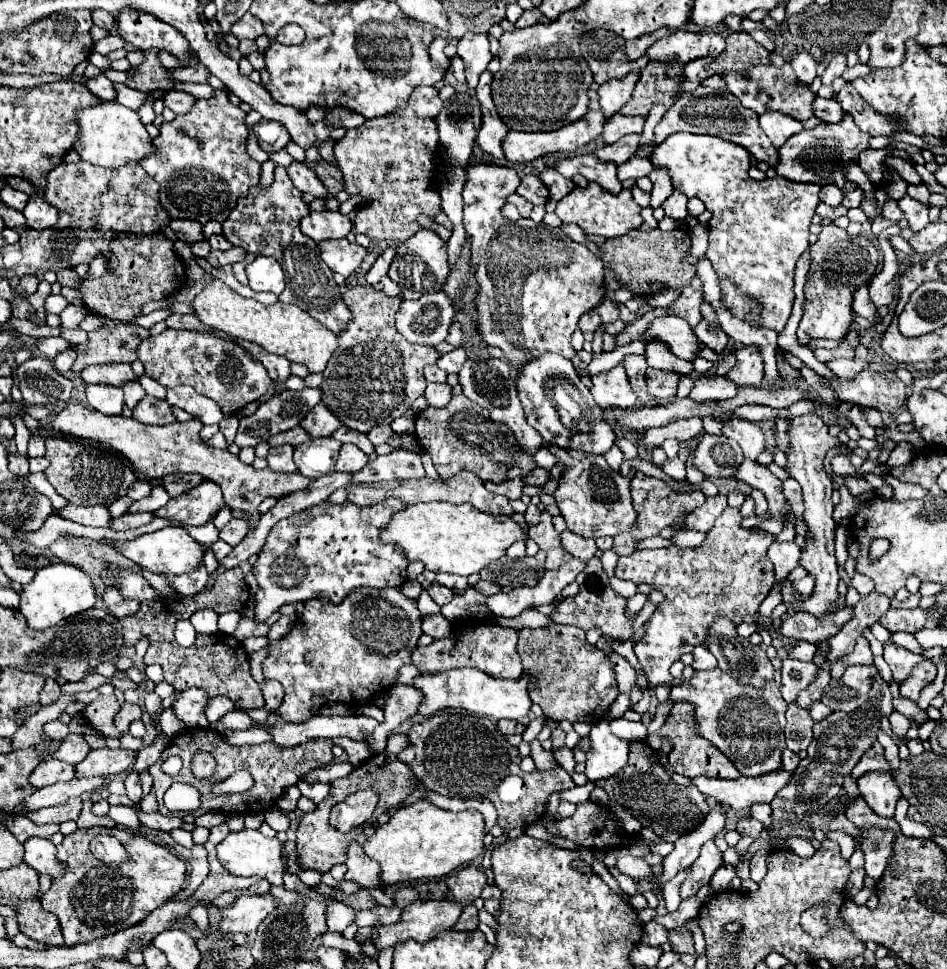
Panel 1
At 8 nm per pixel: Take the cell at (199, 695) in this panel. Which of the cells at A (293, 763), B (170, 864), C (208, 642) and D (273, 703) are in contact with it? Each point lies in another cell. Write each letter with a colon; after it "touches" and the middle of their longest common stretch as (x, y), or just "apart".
A: touches (199, 729)
B: apart
C: touches (199, 688)
D: apart

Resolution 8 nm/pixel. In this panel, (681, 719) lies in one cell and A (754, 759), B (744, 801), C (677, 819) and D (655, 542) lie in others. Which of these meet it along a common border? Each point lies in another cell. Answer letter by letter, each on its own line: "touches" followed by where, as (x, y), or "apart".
A: touches (707, 738)
B: touches (715, 778)
C: touches (650, 746)
D: apart

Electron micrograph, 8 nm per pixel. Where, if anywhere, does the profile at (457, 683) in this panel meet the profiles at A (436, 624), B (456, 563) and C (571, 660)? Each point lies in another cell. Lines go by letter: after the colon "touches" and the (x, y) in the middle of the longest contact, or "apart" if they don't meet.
A: apart
B: apart
C: touches (532, 677)

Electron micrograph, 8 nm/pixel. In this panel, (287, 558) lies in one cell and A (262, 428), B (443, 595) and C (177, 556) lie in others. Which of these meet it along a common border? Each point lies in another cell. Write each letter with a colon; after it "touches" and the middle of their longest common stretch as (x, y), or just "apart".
A: apart
B: apart
C: apart

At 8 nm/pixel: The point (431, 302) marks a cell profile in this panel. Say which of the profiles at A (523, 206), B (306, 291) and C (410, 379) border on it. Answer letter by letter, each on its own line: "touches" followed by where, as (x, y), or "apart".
A: apart
B: apart
C: touches (403, 335)

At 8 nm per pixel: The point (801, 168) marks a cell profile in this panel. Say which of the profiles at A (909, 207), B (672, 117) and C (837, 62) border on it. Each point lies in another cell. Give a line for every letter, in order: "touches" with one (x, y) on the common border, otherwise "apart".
A: apart
B: touches (778, 158)
C: apart

